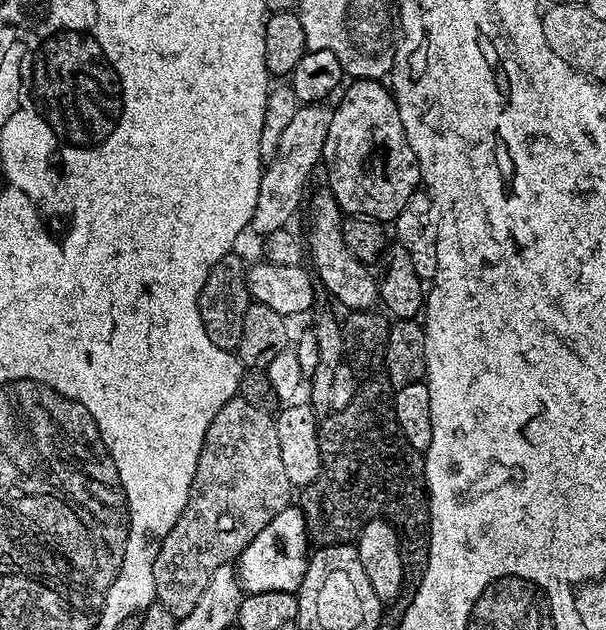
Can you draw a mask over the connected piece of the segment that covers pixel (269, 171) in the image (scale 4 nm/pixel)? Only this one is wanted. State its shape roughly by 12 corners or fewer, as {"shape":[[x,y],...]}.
{"shape":[[304,105],[260,174],[251,232],[283,229],[324,156],[332,118]]}

